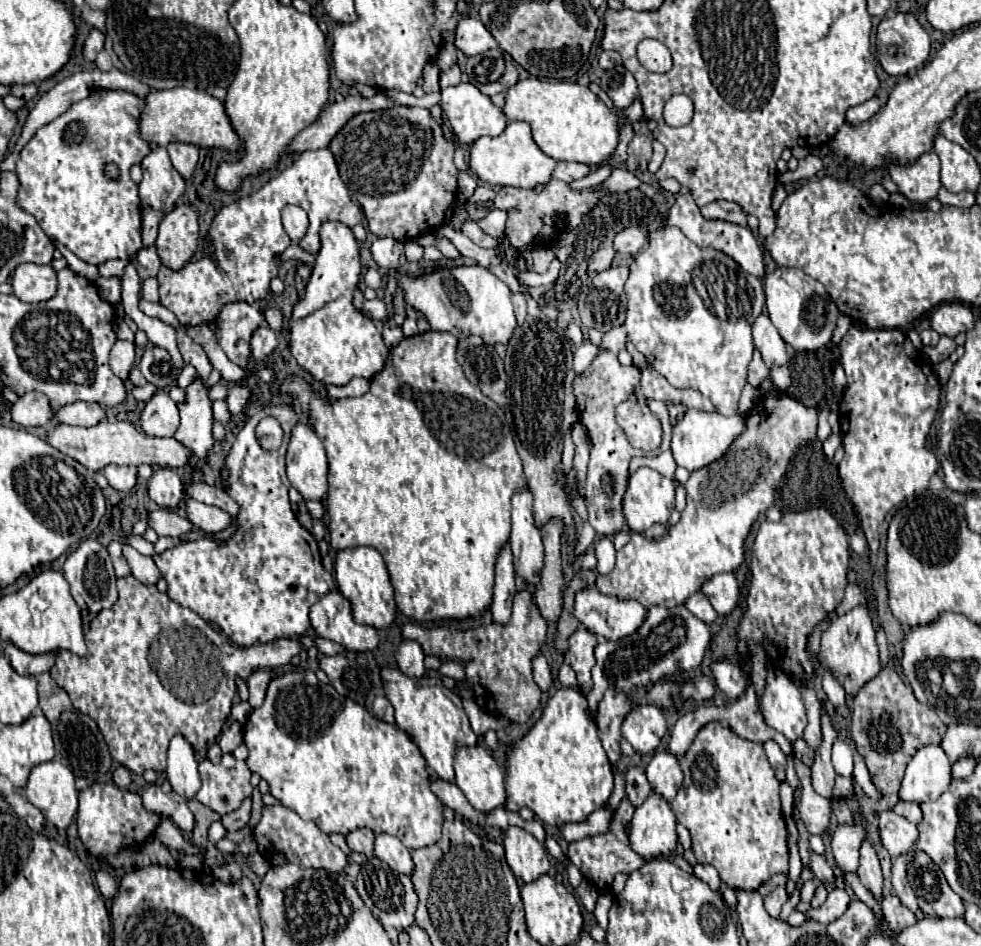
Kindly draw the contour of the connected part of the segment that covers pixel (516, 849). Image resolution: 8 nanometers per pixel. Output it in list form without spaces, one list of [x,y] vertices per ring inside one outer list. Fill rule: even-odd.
[[[508,827],[504,831],[502,843],[506,849],[506,861],[518,879],[530,883],[548,873],[550,855],[544,843],[536,841],[536,837],[530,835],[526,829]]]

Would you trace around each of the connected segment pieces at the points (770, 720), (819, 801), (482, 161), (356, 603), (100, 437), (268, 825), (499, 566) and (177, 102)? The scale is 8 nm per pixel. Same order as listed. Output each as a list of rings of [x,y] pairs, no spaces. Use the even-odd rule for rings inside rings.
[[[768,671],[760,709],[766,715],[766,723],[786,735],[788,741],[802,737],[806,727],[804,701],[796,685],[790,685],[790,677],[784,671]]]
[[[794,758],[794,768],[802,785],[802,801],[800,801],[800,815],[806,823],[806,829],[810,833],[822,835],[830,823],[830,811],[832,803],[830,799],[820,797],[811,784],[811,769],[798,758]]]
[[[512,121],[498,137],[480,137],[470,145],[470,171],[490,183],[490,185],[510,185],[510,187],[536,187],[552,179],[558,161],[548,157],[538,149],[530,135],[530,125],[522,121]]]
[[[348,547],[338,551],[334,561],[334,571],[336,571],[338,591],[350,601],[352,617],[356,623],[382,629],[394,621],[396,615],[394,589],[390,583],[386,563],[374,547]]]
[[[108,419],[100,421],[94,427],[70,427],[70,425],[56,425],[48,431],[46,441],[62,451],[64,455],[70,455],[84,467],[98,471],[108,463],[118,463],[118,465],[152,465],[152,467],[184,467],[192,453],[186,445],[176,441],[174,437],[150,437],[138,431],[132,423],[128,421],[114,421],[110,423]]]
[[[264,805],[262,819],[254,827],[254,837],[258,841],[258,851],[260,855],[272,863],[272,865],[284,865],[294,863],[302,869],[312,867],[312,869],[326,869],[330,873],[340,873],[346,877],[346,865],[348,865],[348,855],[342,853],[328,853],[330,851],[330,839],[326,833],[318,829],[314,821],[304,821],[298,817],[292,809],[284,805]]]
[[[506,543],[496,561],[492,619],[498,619],[498,623],[506,623],[506,619],[510,619],[514,591],[516,591],[516,573],[514,573],[514,565],[512,565],[510,543]]]
[[[188,87],[150,91],[144,99],[138,127],[140,137],[150,145],[168,145],[172,141],[180,141],[180,143],[194,143],[196,147],[222,147],[230,151],[240,151],[242,147],[224,111],[224,103],[208,93]]]

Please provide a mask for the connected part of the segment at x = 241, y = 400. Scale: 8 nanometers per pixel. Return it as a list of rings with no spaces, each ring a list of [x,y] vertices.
[[[238,383],[238,385],[234,385],[230,389],[226,401],[228,401],[228,409],[232,413],[232,421],[242,423],[242,419],[244,419],[244,407],[246,407],[248,397],[250,397],[250,389],[248,389],[246,383]]]

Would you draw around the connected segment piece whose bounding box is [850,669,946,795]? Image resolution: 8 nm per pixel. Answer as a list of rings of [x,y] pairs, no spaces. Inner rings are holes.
[[[882,669],[858,691],[852,701],[850,735],[856,743],[856,751],[864,757],[874,787],[882,795],[894,795],[902,783],[904,769],[914,753],[924,745],[938,745],[944,733],[946,725],[928,705],[916,701],[910,685],[902,681],[894,669]],[[884,731],[888,733],[888,743],[884,743]]]

